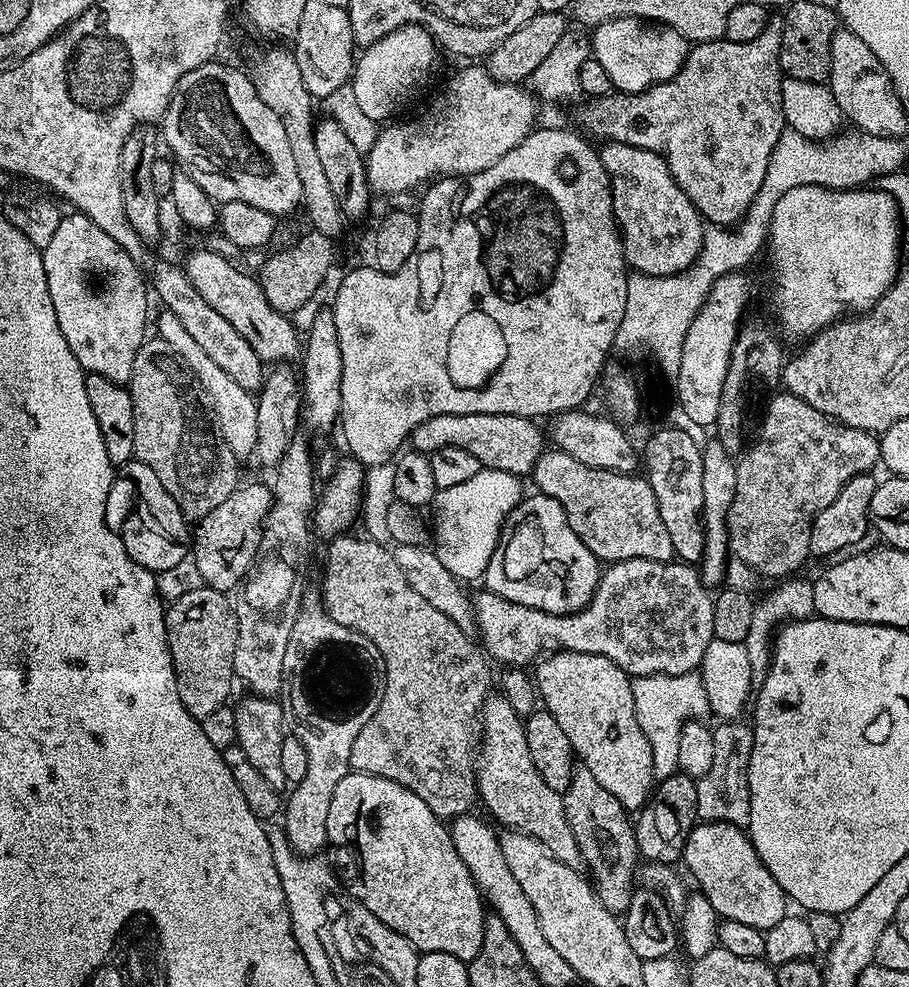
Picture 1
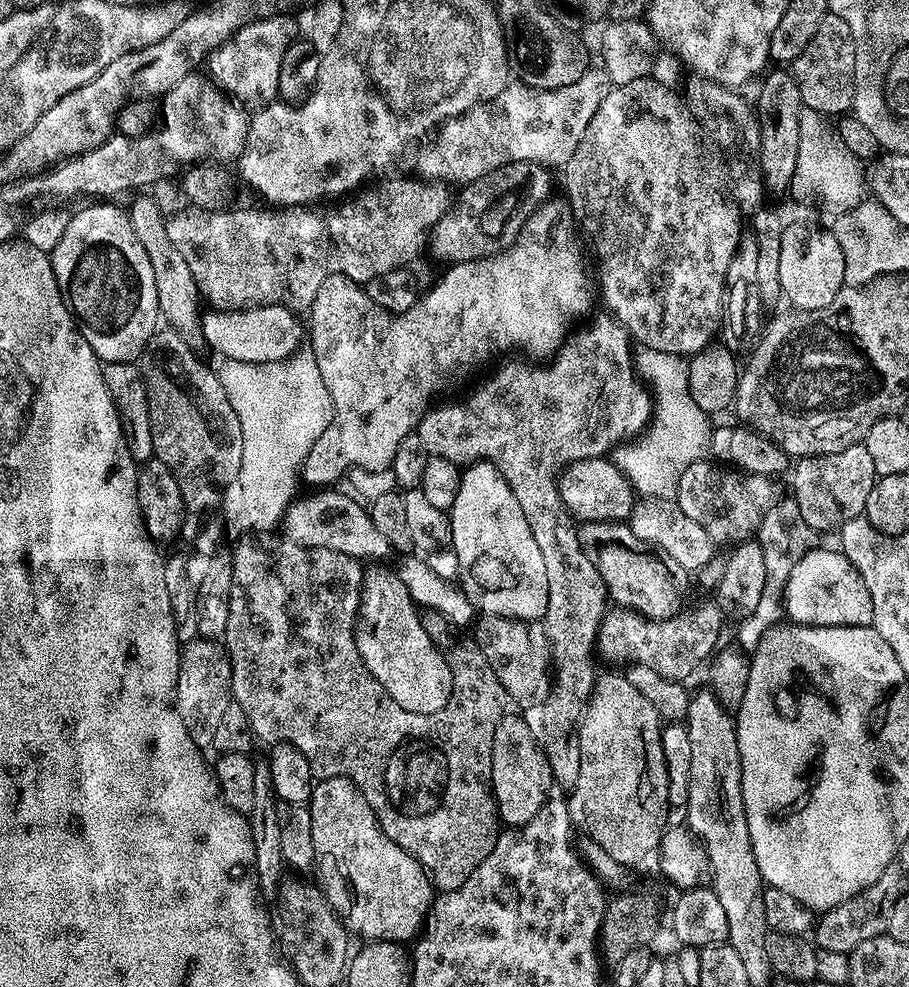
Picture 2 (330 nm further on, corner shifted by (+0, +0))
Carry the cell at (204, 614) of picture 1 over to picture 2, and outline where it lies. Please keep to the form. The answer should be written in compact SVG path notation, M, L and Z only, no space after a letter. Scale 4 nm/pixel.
M195 638L183 645L180 653L180 669L178 670L178 682L176 683L176 713L186 726L186 734L201 750L211 749L214 742L214 734L222 719L222 713L225 712L226 706L232 700L232 679L230 678L230 664L228 654L215 639L212 638Z

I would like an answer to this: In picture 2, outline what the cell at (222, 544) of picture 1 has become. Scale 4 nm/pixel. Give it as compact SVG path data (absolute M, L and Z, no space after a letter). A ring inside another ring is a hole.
M316 490L305 500L296 498L289 503L282 519L283 539L307 548L325 548L341 557L353 556L356 560L380 562L390 552L389 544L374 528L369 509L355 495L347 496L336 490ZM344 555L344 556L343 556Z

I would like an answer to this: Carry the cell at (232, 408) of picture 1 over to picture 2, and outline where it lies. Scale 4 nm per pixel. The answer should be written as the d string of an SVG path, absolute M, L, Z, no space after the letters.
M140 194L132 205L127 205L126 211L130 218L130 226L134 226L134 234L138 242L142 242L142 250L146 250L146 258L150 258L150 266L154 269L154 290L158 290L160 315L163 323L171 331L179 332L185 338L192 338L200 332L202 319L202 297L194 278L190 274L190 266L178 254L174 242L170 242L170 234L166 234L166 216L160 213L152 194Z

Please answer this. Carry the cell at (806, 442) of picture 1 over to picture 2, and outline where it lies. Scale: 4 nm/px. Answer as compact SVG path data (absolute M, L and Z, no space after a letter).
M701 458L690 462L690 466L682 470L674 499L682 514L686 514L690 522L698 522L698 526L702 526L702 530L706 530L706 534L710 534L710 538L718 546L732 546L757 535L767 512L781 499L782 493L776 482L771 476L755 476L711 459Z

